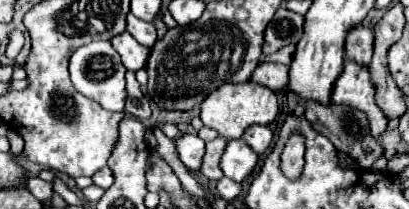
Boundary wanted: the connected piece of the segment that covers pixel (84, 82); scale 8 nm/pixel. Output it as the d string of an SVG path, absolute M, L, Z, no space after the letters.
M89 42L81 48L77 48L71 56L71 64L69 64L69 72L71 72L71 80L73 86L87 98L99 102L105 110L113 110L119 112L125 106L125 66L121 64L119 54L113 50L113 46L109 42Z

